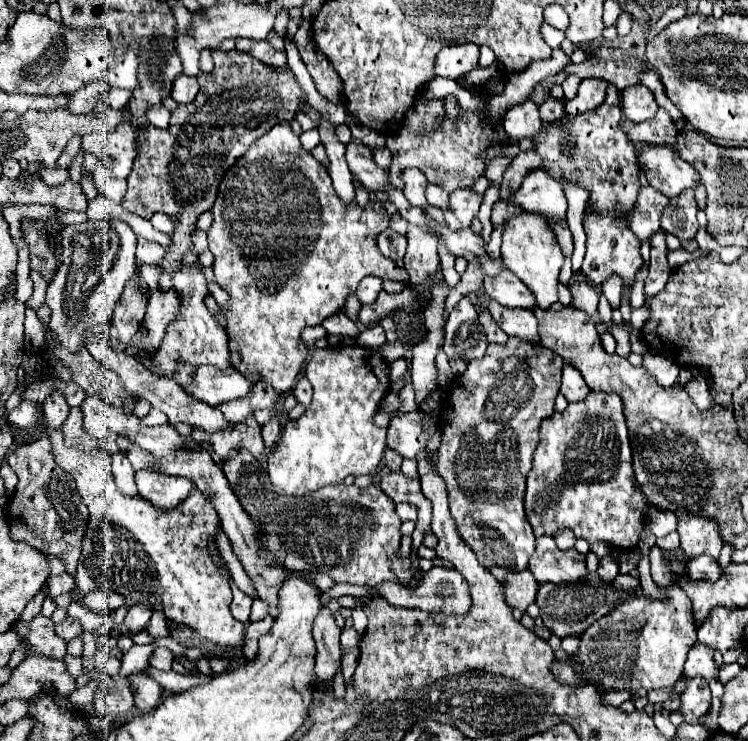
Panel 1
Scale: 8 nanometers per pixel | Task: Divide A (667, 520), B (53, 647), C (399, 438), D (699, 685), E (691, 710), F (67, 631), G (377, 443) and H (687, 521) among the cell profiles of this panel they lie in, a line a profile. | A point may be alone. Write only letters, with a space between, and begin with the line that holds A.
A
B
C
D E
F
G
H

